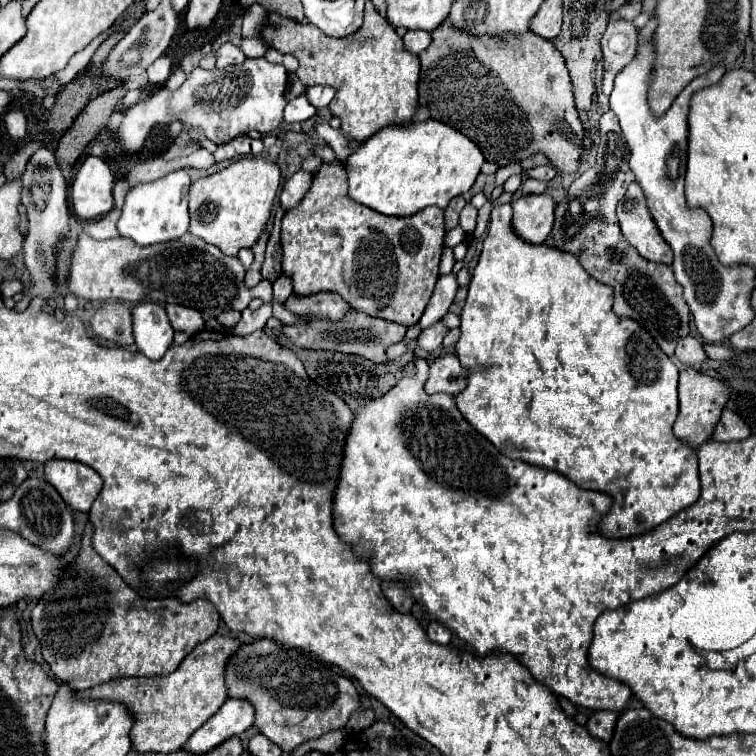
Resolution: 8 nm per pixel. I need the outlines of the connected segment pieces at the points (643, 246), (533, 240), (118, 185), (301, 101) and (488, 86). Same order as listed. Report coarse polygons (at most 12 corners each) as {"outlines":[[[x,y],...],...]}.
{"outlines":[[[638,182],[618,202],[624,238],[650,262],[672,262]],[[548,194],[520,196],[512,226],[530,244],[552,232],[556,202]],[[125,180],[116,181],[113,189],[115,207],[122,208],[131,187]],[[306,92],[284,108],[284,122],[304,122],[316,114]],[[444,22],[420,106],[488,162],[578,170],[564,58]]]}

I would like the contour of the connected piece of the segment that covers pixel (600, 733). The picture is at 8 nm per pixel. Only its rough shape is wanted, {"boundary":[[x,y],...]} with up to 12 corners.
{"boundary":[[598,710],[588,718],[588,732],[608,742],[618,714]]}

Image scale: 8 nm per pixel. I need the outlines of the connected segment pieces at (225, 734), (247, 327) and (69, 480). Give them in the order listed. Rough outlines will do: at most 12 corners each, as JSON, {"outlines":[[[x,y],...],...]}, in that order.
{"outlines":[[[228,698],[184,750],[204,754],[254,726],[248,700]],[[272,304],[258,310],[242,310],[242,318],[232,332],[246,336],[262,330],[270,316]],[[48,460],[44,478],[68,506],[90,510],[102,478],[74,460]]]}

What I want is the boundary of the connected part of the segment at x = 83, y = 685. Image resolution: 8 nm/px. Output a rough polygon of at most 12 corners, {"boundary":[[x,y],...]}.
{"boundary":[[92,550],[32,610],[76,690],[168,674],[218,630],[210,600],[136,594]]}

